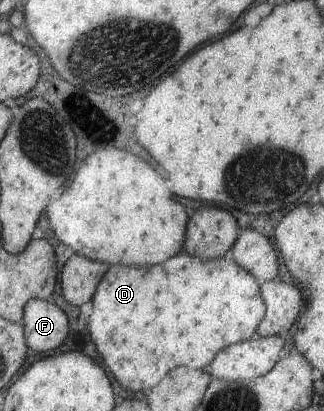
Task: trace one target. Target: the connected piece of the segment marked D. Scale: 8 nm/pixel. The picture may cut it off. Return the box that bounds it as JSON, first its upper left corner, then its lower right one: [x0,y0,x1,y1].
[86,252,265,393]

